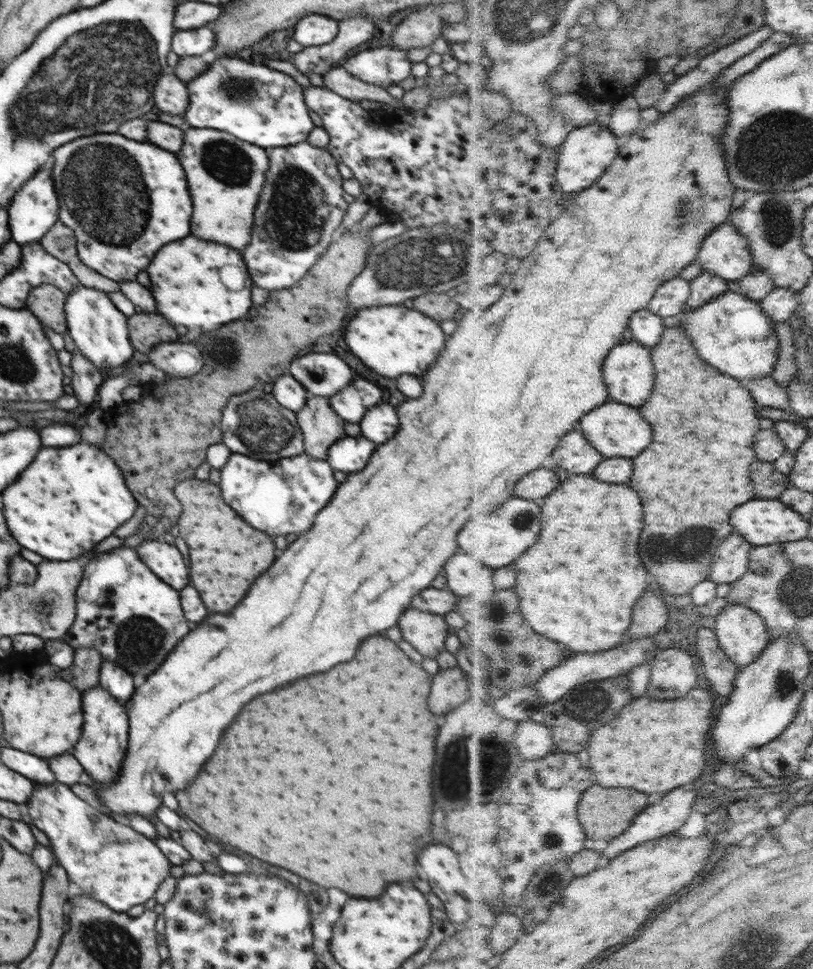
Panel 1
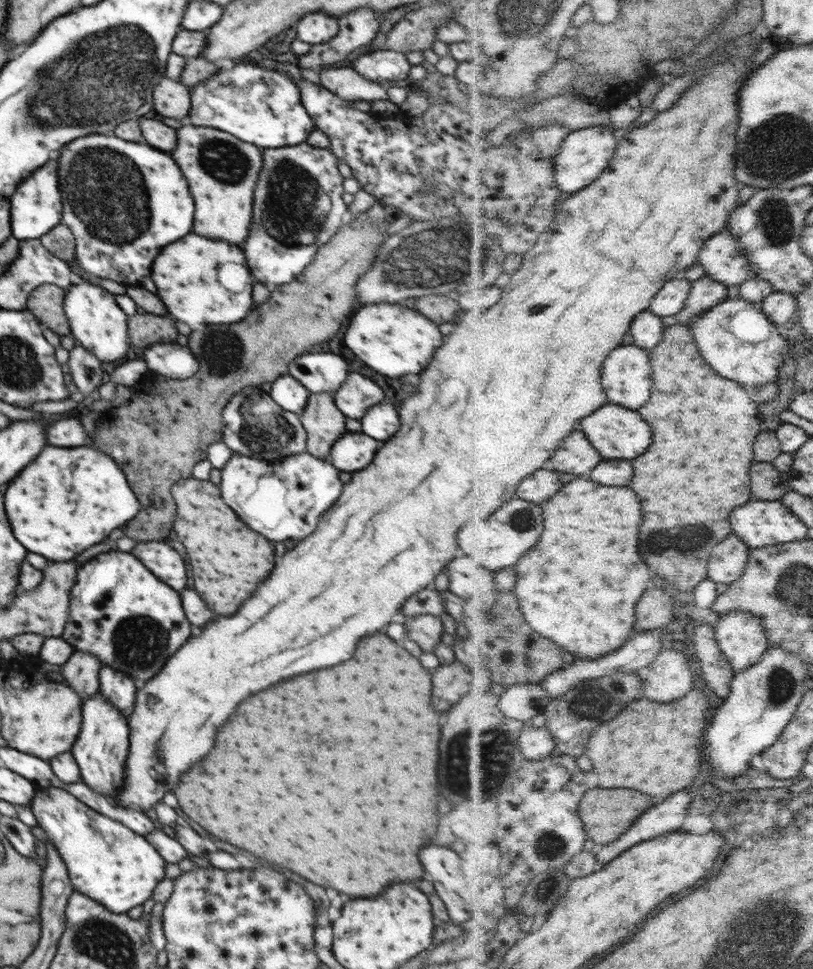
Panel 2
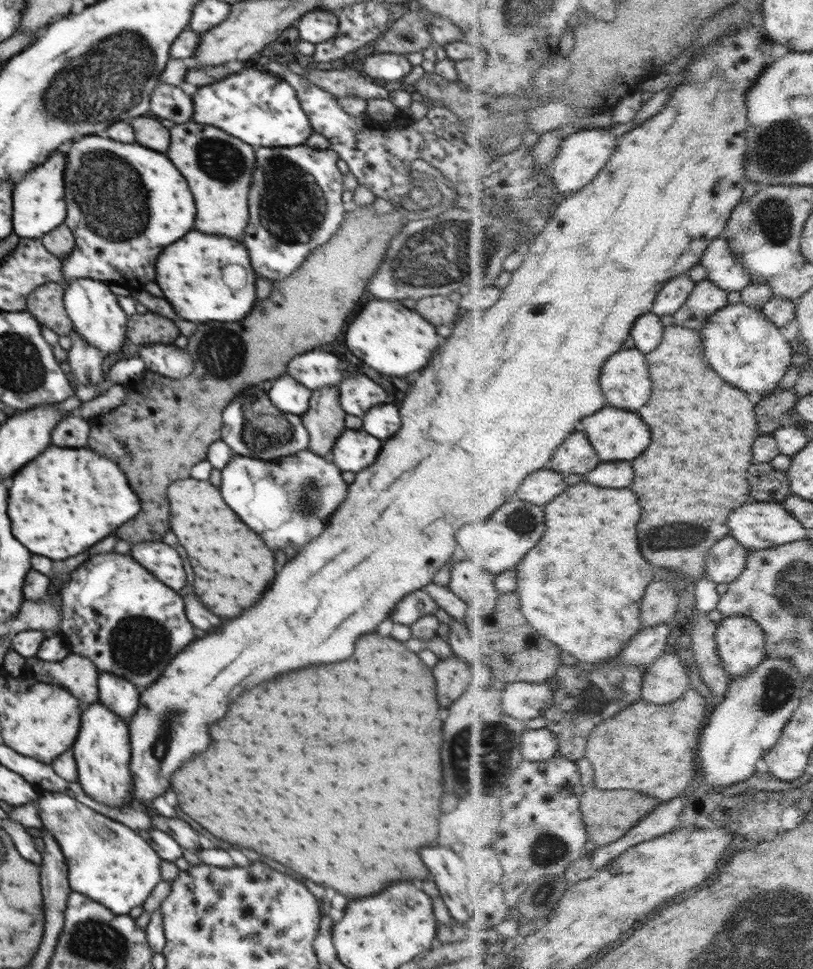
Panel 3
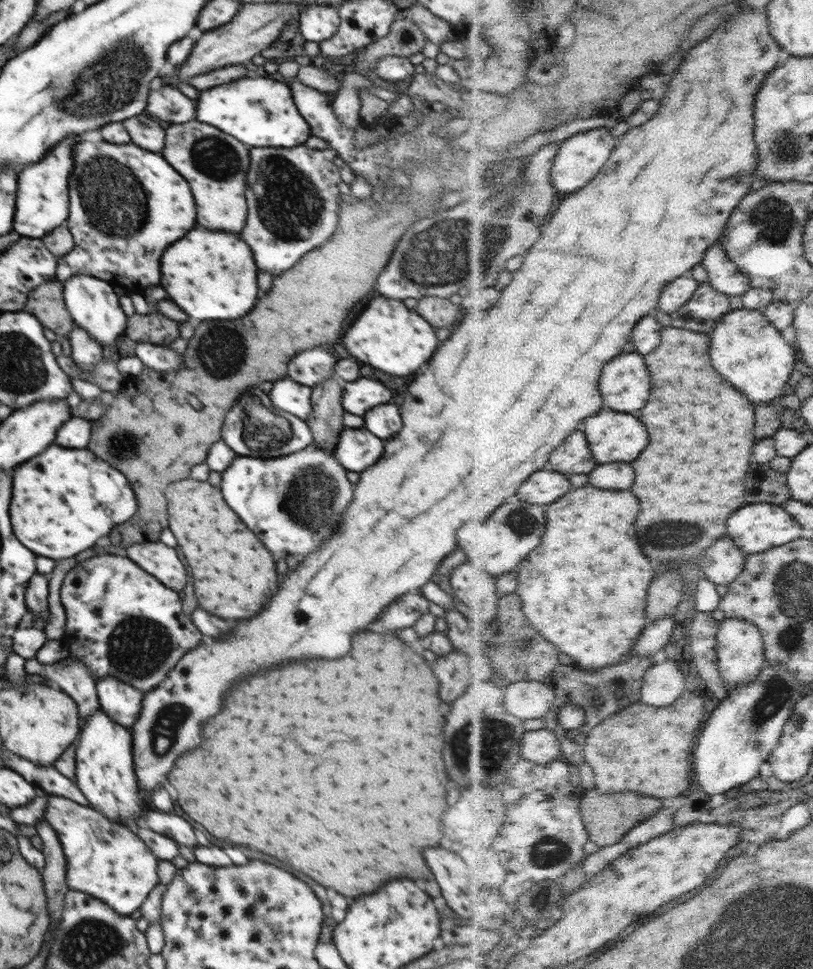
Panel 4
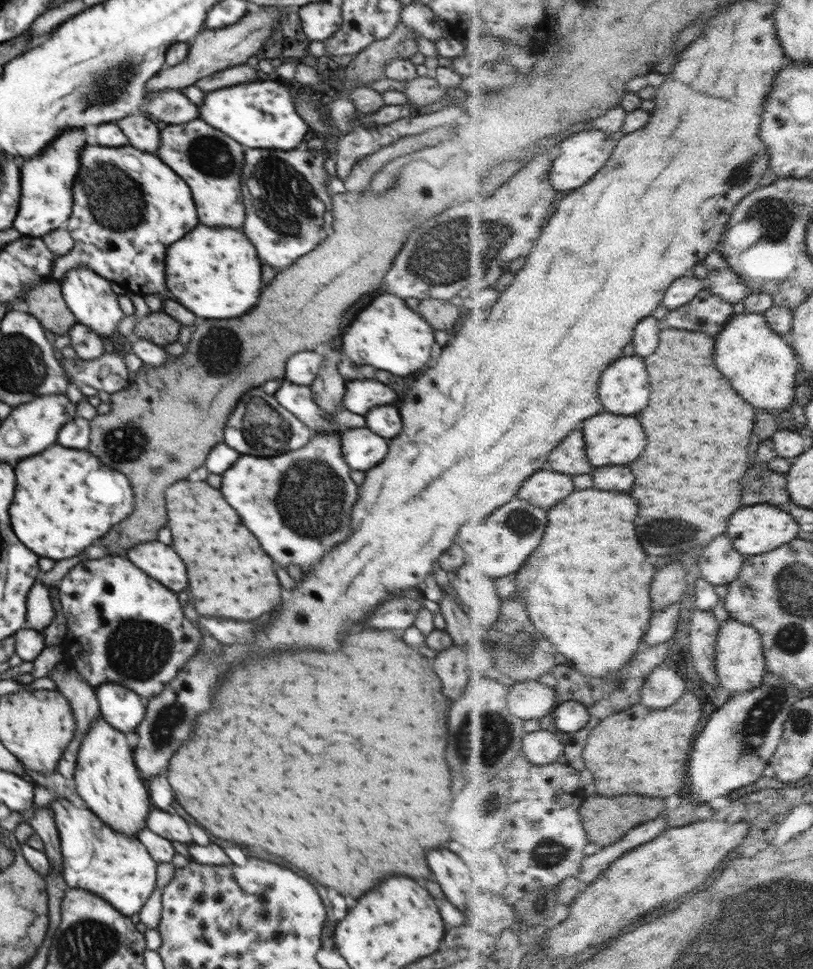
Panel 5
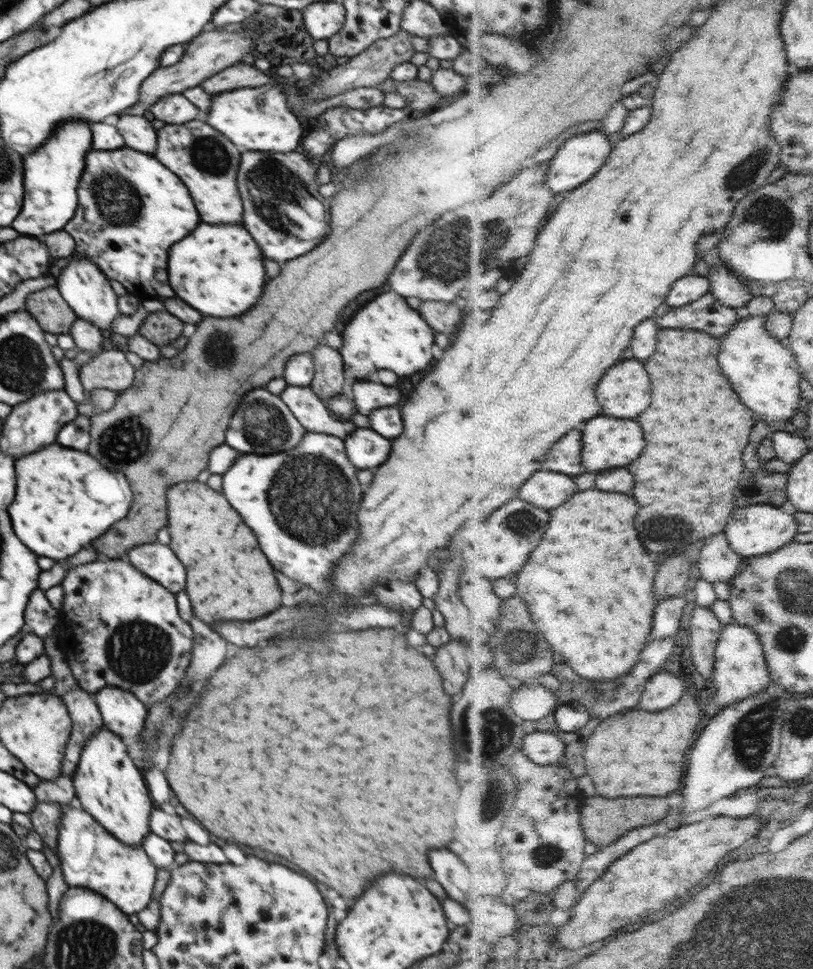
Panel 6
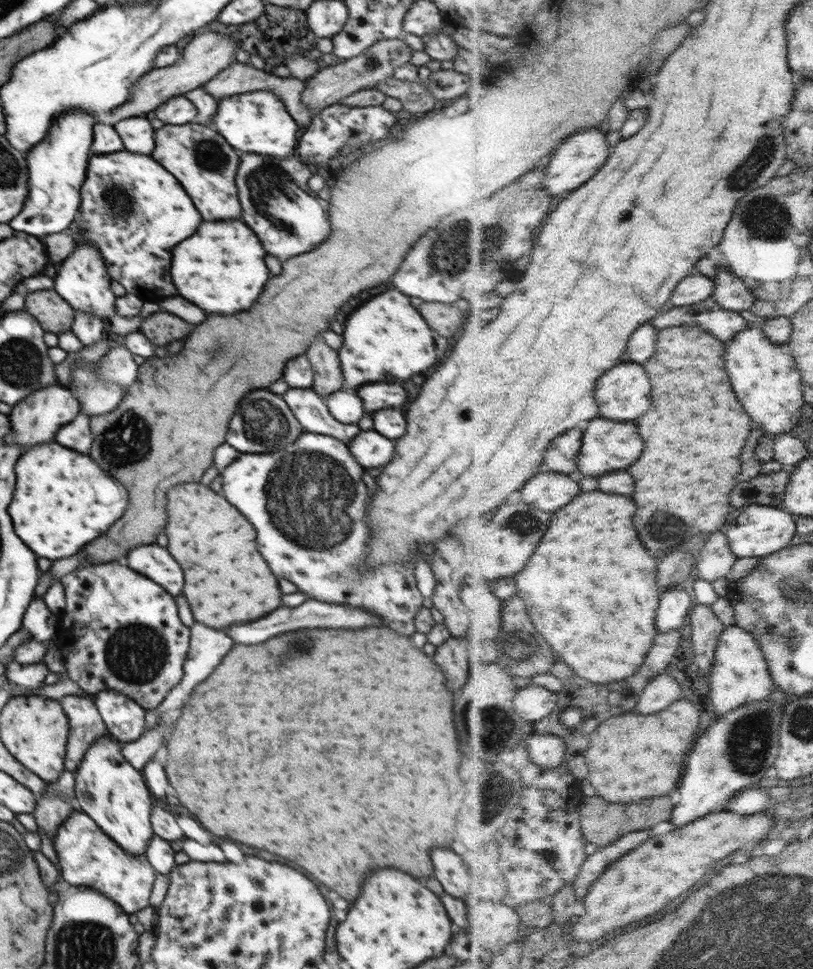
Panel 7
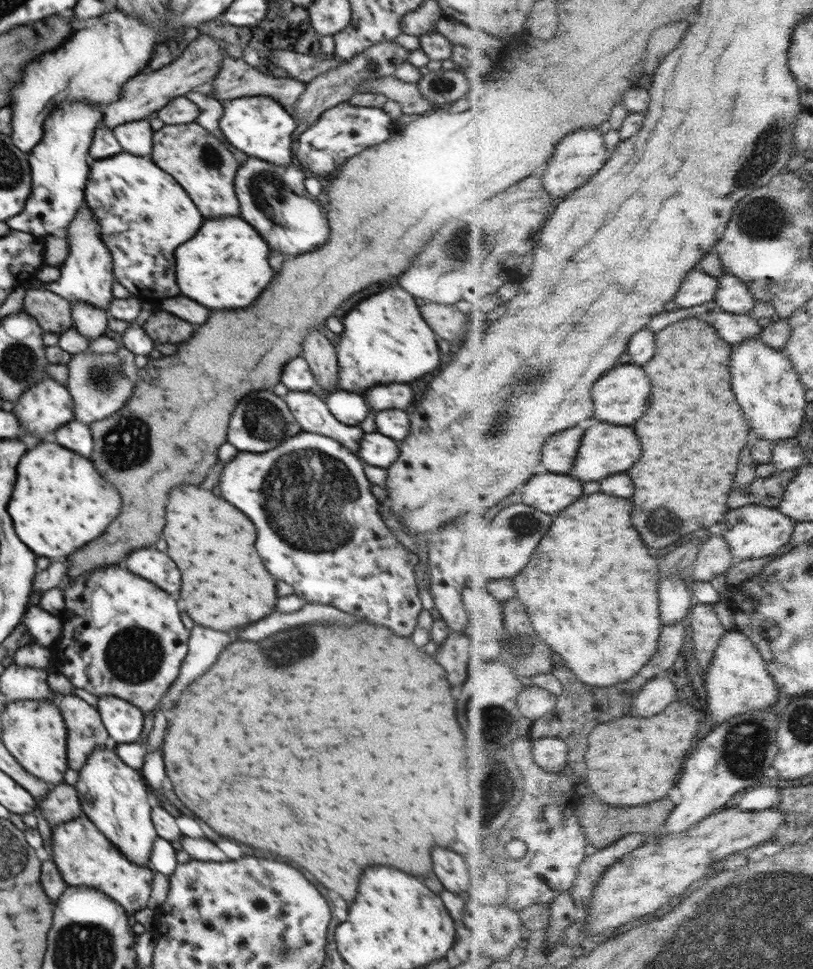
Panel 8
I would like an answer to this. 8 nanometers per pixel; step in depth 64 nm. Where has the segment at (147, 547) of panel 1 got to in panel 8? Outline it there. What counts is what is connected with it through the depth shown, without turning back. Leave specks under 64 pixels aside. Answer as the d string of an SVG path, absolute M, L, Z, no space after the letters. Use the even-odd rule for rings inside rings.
M142 548L142 550L131 552L123 565L136 576L142 576L142 578L158 584L158 588L166 590L168 594L172 594L178 600L180 572L164 552L158 552L152 548Z

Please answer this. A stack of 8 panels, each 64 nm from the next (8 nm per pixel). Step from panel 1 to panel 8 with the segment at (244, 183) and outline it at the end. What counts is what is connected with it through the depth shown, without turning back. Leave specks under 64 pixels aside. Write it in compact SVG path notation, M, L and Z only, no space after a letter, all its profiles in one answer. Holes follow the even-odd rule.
M184 123L176 125L164 125L160 130L153 131L152 160L162 168L164 172L178 180L178 184L188 192L188 196L194 200L194 204L202 210L204 218L216 218L216 216L238 216L238 198L234 192L234 180L239 164L224 143L212 132L206 130L198 123Z

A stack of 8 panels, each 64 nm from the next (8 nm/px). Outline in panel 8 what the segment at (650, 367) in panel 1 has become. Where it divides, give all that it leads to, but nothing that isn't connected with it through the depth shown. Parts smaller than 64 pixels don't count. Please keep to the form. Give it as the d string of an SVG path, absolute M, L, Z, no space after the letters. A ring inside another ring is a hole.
M632 362L618 364L596 383L593 395L597 404L596 417L599 420L612 422L612 424L634 426L650 410L652 380L650 380L648 372L638 364Z

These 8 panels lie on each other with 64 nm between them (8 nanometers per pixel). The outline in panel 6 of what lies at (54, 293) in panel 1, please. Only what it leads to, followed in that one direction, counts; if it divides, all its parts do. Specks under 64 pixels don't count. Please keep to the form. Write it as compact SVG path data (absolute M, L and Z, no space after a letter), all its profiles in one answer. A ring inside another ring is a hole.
M56 285L30 293L25 300L25 308L38 321L42 330L57 335L70 333L71 326L78 318L70 305L63 299Z

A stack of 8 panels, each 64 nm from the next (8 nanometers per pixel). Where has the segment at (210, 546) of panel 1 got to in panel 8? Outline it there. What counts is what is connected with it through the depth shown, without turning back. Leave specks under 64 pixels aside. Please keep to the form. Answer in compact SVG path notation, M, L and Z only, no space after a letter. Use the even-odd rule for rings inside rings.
M178 486L170 494L170 504L166 508L166 526L164 540L168 542L168 556L176 560L182 572L182 590L180 596L186 604L186 614L200 626L230 632L244 628L264 616L268 616L276 604L276 580L264 568L258 552L254 550L256 528L254 524L238 512L232 504L222 498L216 498L212 492L206 492L198 486Z

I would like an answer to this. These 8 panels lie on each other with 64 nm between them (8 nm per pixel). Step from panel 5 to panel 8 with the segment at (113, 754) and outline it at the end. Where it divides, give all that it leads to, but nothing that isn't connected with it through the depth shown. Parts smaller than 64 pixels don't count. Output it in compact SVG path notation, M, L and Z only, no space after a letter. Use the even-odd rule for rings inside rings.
M113 743L104 749L94 749L88 757L86 764L78 771L78 781L74 788L77 790L80 806L83 815L94 823L100 832L114 845L120 849L121 853L134 864L147 866L157 835L154 823L151 820L151 807L153 801L146 790L146 782L141 773L130 765L122 762L120 757L111 747Z

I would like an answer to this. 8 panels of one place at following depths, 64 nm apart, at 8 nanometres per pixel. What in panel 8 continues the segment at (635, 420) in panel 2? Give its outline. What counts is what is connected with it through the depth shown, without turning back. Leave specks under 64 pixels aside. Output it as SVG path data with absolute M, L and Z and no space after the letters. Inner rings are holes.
M603 420L590 427L586 431L584 444L582 444L582 454L578 457L576 470L573 476L578 476L580 480L604 480L612 474L626 472L634 468L634 464L642 458L642 442L640 436L636 434L634 426L614 426L606 424Z

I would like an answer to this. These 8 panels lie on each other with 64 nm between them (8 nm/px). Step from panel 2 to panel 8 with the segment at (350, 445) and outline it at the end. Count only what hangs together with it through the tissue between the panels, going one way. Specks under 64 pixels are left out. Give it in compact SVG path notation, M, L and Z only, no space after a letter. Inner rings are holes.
M378 431L366 434L360 441L358 458L366 464L388 468L398 458L399 442Z

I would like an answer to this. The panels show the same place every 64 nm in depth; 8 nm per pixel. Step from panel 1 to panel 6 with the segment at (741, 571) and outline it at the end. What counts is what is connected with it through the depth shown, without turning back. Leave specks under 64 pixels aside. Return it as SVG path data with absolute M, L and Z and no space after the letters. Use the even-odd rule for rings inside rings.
M724 532L714 536L703 547L699 568L706 580L714 584L718 582L731 584L744 559L746 558L733 547L729 536Z

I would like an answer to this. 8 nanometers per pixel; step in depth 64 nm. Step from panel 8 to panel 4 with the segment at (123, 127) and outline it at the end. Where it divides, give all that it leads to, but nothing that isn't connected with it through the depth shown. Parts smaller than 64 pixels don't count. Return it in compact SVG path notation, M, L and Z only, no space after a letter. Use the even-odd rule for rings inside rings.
M134 116L130 120L124 120L122 124L126 124L128 128L128 134L132 138L134 144L138 144L140 148L146 148L146 150L152 150L152 152L160 152L164 146L164 128L146 118L146 116Z

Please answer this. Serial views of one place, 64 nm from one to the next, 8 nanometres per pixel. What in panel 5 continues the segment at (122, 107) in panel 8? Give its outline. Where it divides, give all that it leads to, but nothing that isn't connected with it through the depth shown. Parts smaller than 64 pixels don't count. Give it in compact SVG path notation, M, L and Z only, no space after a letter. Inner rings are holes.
M255 6L248 10L238 22L218 29L204 28L197 36L191 40L190 48L186 58L173 67L165 67L152 76L150 82L145 84L145 98L150 99L155 92L163 90L181 90L187 86L195 84L205 76L210 76L215 72L225 68L244 64L250 56L256 54L257 50L269 41L270 35L277 29L279 16L281 14L292 14L298 12L299 8L264 8Z

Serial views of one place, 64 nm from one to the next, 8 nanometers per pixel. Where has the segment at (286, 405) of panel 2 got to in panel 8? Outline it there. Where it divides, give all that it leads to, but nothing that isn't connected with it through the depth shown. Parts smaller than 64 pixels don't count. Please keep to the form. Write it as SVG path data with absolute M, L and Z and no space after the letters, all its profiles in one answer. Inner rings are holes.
M288 391L283 399L302 431L328 436L350 452L359 452L360 441L364 436L362 430L336 420L325 403L326 400L312 391Z

